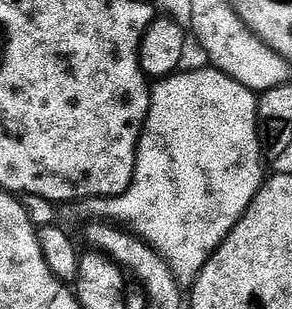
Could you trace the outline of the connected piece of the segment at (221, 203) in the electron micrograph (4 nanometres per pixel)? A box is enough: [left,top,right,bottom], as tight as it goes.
[78,67,265,286]

